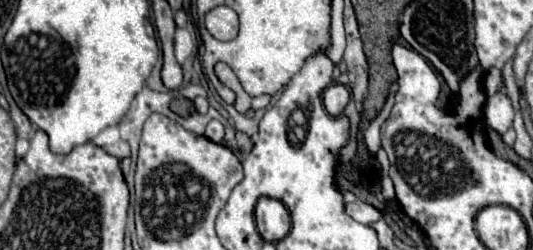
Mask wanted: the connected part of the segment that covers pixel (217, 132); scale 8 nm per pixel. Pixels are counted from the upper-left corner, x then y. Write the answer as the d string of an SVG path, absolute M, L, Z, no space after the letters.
M212 120L206 130L204 130L204 136L216 144L222 144L224 142L224 126L218 122L218 120Z

